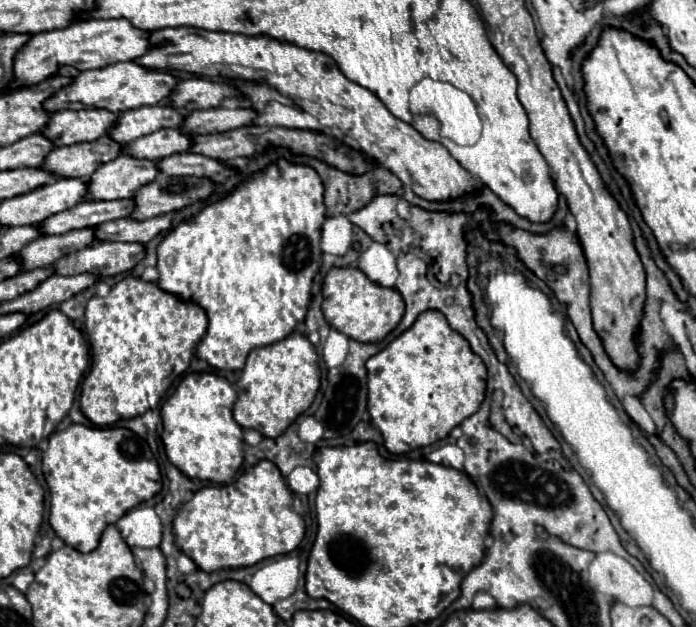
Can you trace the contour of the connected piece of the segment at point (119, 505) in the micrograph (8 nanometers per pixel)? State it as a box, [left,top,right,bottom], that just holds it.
[43,424,161,552]

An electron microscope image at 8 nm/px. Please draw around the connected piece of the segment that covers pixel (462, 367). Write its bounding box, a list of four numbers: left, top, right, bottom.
[367,310,487,454]

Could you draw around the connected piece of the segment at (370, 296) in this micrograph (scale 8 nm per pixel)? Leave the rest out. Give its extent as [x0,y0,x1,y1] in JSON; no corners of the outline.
[323,268,405,342]

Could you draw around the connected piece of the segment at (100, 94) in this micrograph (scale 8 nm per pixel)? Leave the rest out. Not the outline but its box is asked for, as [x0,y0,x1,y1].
[43,62,177,112]

